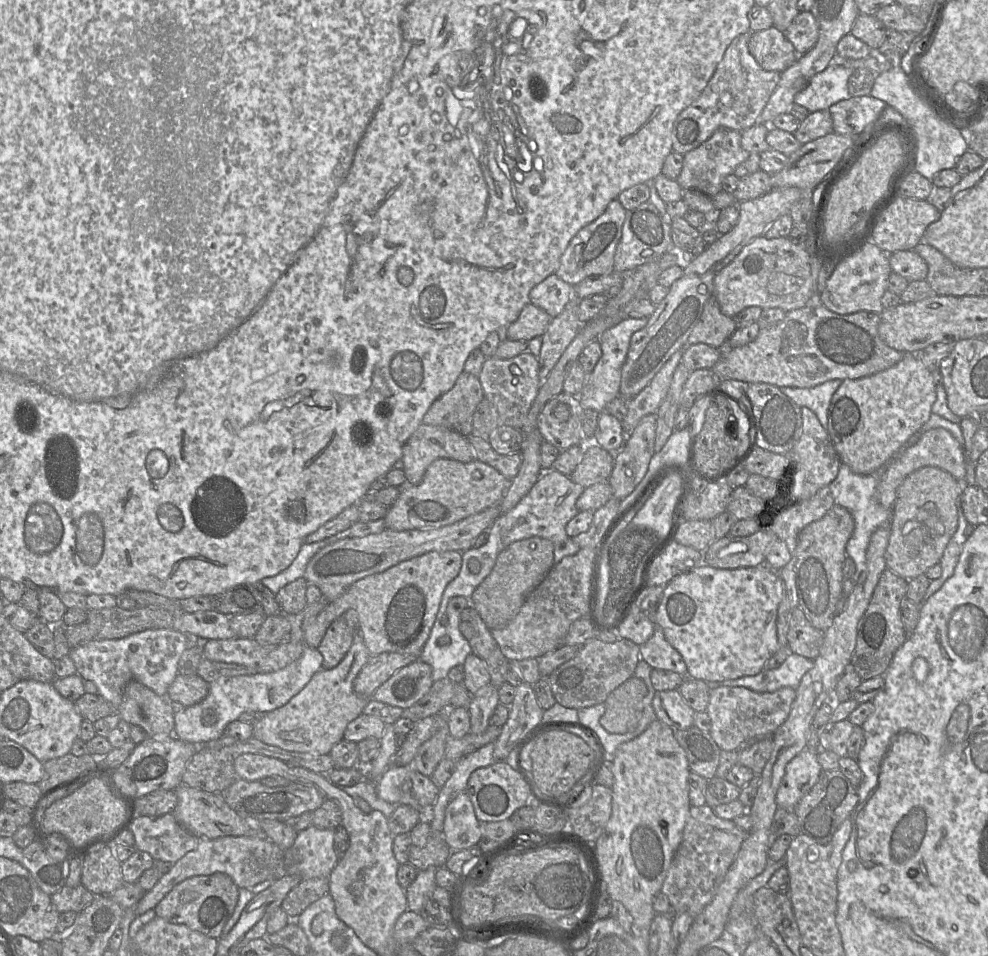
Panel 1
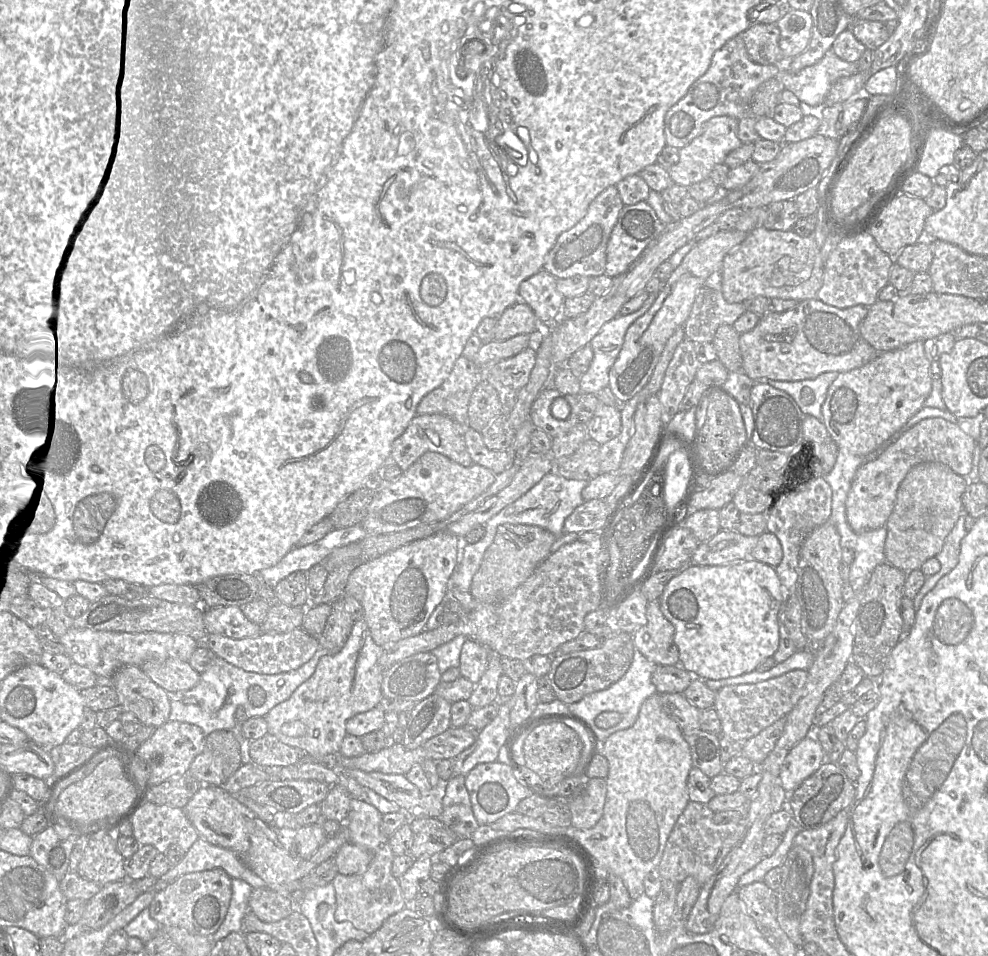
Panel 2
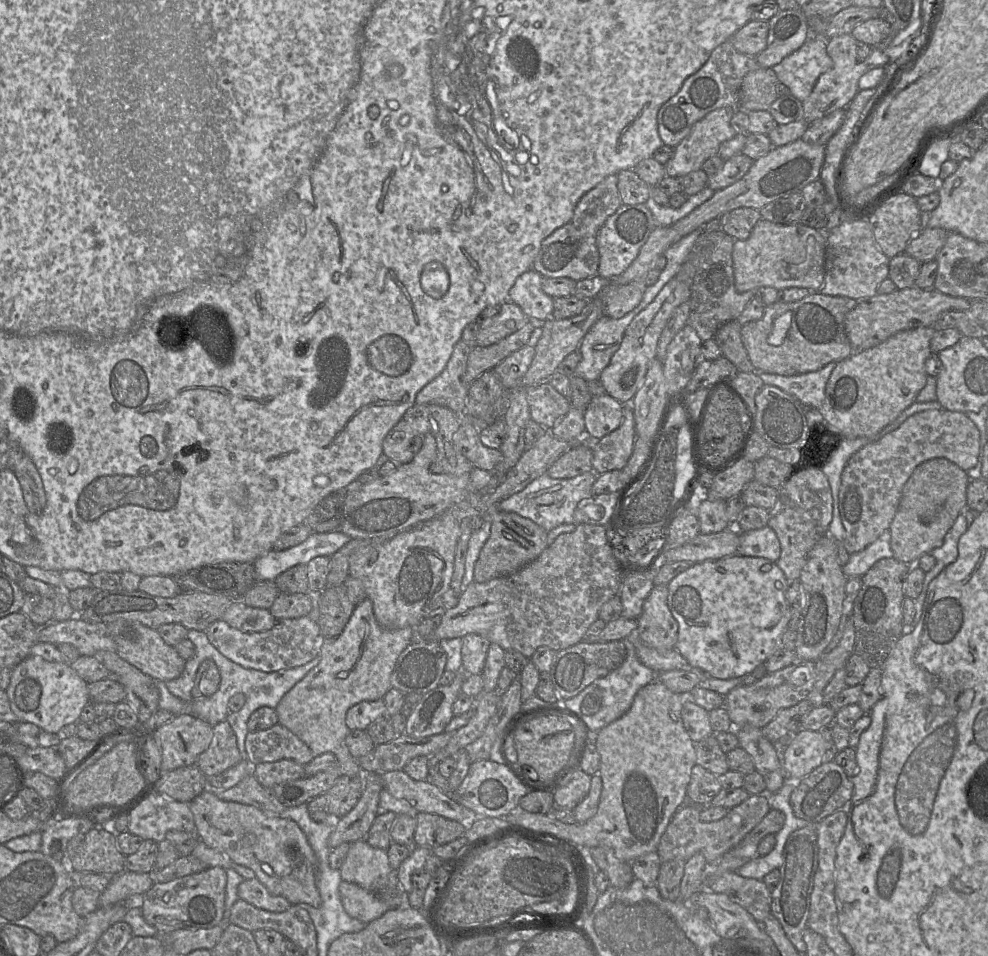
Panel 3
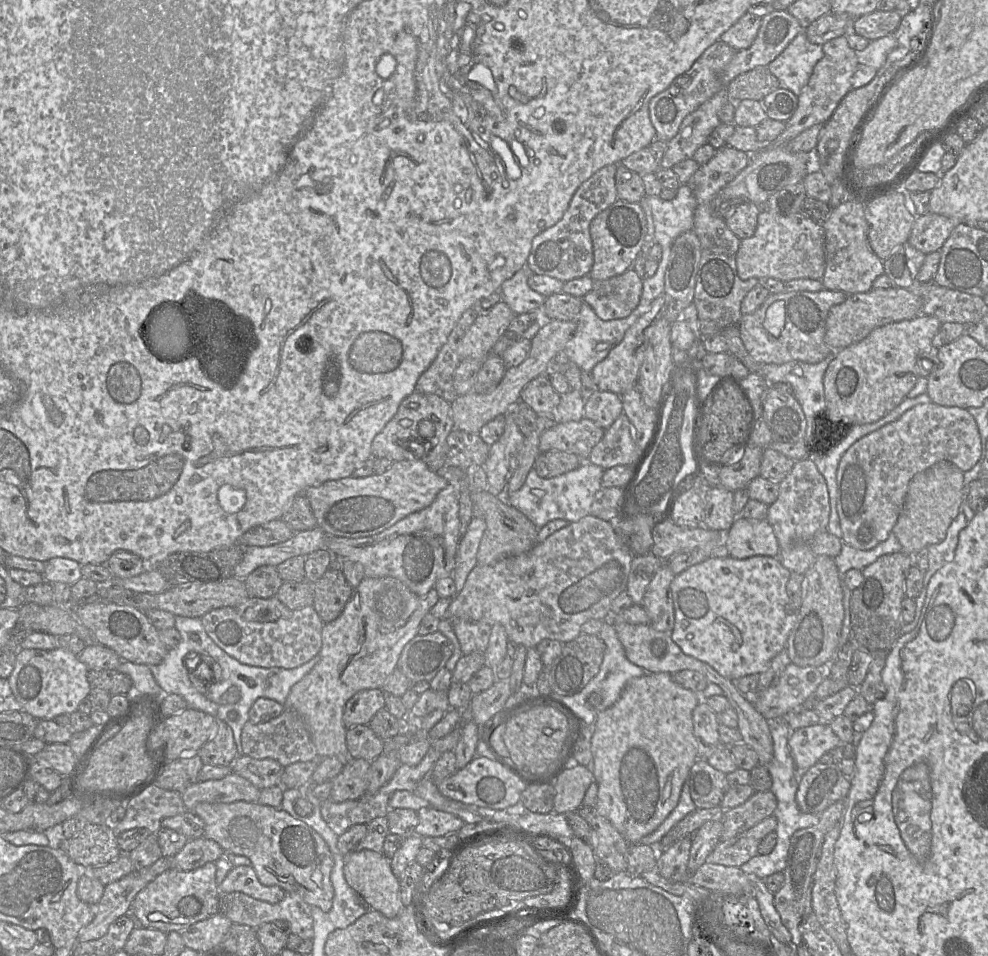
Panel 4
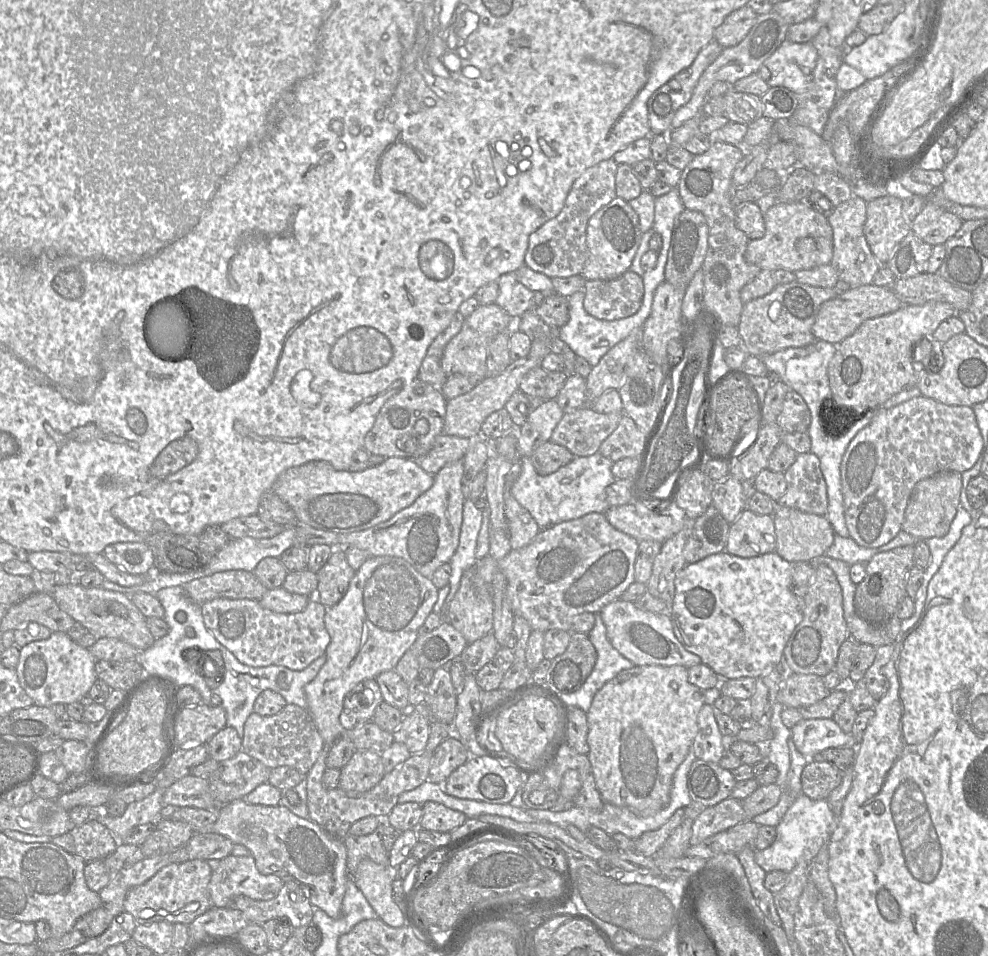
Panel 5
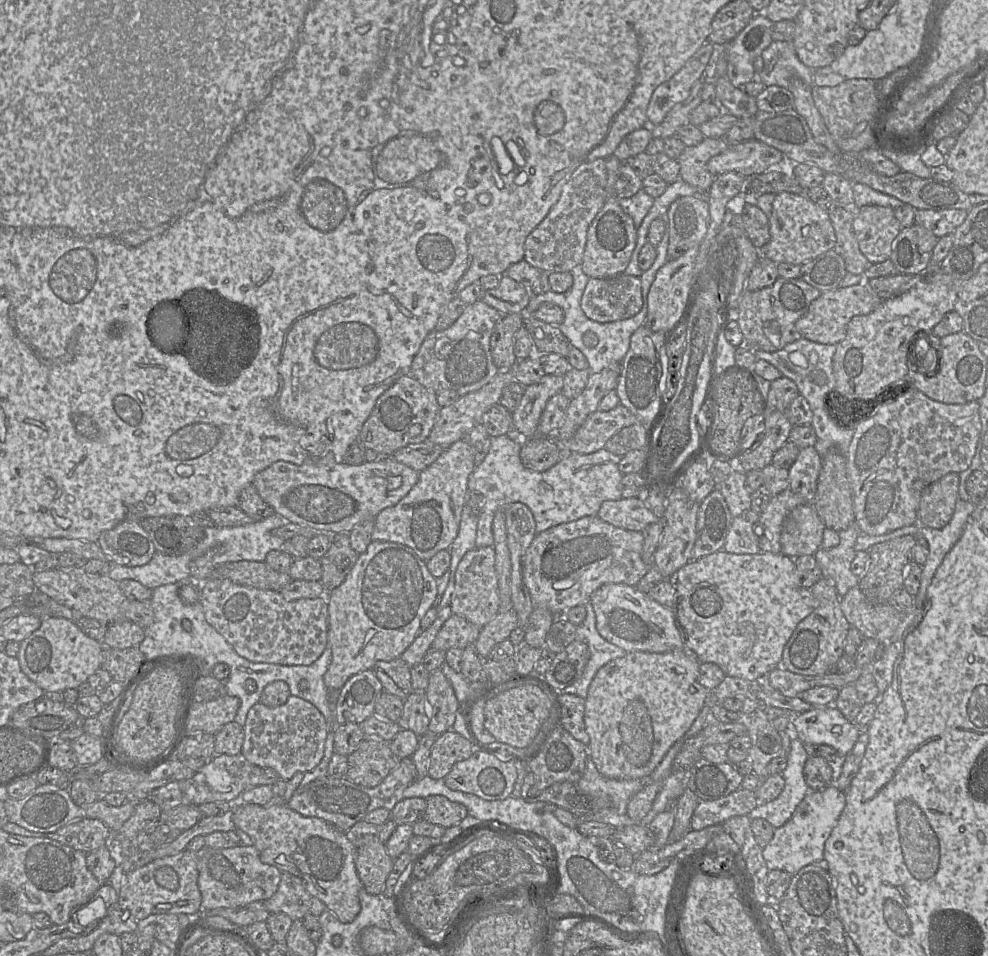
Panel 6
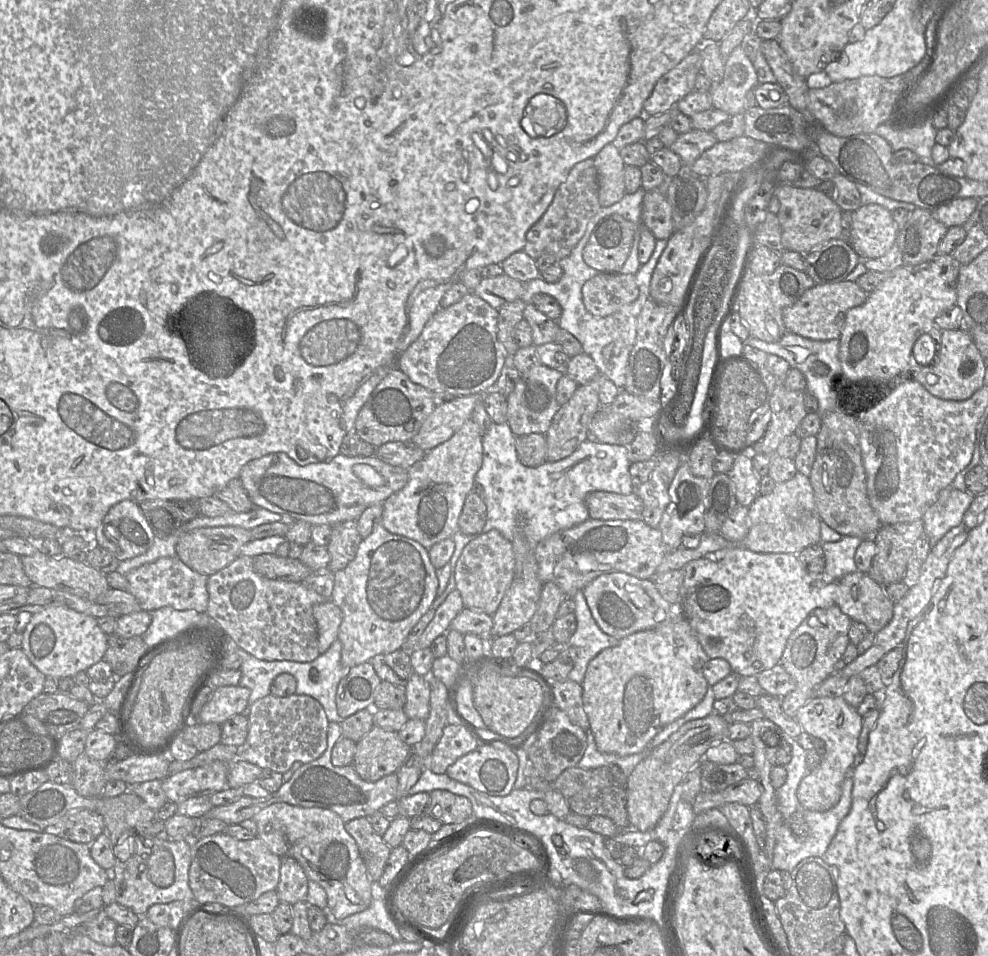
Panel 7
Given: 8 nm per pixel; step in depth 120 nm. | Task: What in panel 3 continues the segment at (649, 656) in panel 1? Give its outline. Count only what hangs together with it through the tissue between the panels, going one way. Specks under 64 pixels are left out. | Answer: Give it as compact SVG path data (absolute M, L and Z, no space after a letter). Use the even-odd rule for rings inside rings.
M667 585L654 586L643 604L642 614L637 618L635 636L645 645L658 651L668 651L675 648L678 636L678 623L673 617L668 604Z

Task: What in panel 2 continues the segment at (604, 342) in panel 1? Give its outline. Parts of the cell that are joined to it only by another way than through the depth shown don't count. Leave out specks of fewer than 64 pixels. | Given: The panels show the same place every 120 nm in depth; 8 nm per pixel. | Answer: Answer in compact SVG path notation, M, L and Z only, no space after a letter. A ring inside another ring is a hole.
M649 293L637 311L625 316L618 315L606 322L590 341L593 359L587 372L579 378L581 393L595 394L608 387L609 371L619 355L627 329L649 310L657 296L658 293Z

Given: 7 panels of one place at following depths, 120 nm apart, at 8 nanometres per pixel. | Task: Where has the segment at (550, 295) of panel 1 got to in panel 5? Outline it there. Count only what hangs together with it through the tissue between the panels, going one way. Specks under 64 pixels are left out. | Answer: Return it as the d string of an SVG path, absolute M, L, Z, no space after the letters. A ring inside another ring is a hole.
M516 273L503 274L497 280L499 294L495 304L504 309L514 320L527 312L534 292L520 283Z

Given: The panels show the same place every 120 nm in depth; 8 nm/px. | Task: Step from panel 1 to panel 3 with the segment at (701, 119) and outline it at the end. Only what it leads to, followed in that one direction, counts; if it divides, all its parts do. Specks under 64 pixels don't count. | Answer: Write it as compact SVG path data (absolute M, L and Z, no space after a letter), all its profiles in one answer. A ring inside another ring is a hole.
M729 40L718 45L705 64L690 75L680 90L659 109L657 123L662 142L675 148L690 133L693 125L709 112L720 108L739 109L741 82L747 73L758 68L755 57L738 52Z

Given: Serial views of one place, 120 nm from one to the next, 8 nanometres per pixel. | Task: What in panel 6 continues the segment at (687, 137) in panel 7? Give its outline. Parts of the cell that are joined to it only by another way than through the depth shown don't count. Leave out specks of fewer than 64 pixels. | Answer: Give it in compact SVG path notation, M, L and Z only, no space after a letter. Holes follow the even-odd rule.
M707 137L698 145L686 146L678 158L680 178L694 186L700 193L707 193L715 178L708 171L707 163L728 147L729 144L723 138Z

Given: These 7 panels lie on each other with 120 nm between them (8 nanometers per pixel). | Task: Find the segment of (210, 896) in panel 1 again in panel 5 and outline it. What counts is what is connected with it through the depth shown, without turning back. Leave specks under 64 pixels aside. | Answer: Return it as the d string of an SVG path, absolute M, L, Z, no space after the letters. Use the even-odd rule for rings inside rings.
M189 859L182 863L169 863L144 884L128 891L124 911L130 913L137 924L166 921L188 926L212 907L209 894L211 875L212 868L205 860Z

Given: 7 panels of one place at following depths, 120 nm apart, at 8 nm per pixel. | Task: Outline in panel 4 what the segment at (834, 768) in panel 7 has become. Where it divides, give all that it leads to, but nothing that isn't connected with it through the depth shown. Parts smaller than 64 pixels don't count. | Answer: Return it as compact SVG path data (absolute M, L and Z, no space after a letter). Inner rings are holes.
M830 723L799 728L791 731L788 746L799 773L807 771L819 762L828 751L833 751L843 743L833 732Z

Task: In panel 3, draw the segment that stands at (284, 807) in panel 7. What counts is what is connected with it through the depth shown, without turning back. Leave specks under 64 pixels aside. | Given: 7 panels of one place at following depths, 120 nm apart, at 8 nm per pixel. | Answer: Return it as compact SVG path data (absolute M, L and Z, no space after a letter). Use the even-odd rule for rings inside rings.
M206 789L189 803L200 841L222 852L231 861L251 869L273 895L282 896L292 905L322 905L316 887L317 857L304 832L290 818L263 812L246 804L223 801Z

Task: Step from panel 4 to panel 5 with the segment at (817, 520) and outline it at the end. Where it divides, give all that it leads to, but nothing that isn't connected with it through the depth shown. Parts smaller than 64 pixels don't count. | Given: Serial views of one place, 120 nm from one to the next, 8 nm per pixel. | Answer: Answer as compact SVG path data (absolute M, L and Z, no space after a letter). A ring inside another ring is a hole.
M798 454L794 463L784 472L784 476L787 487L777 501L778 507L827 516L827 486L820 469L820 461L815 454Z

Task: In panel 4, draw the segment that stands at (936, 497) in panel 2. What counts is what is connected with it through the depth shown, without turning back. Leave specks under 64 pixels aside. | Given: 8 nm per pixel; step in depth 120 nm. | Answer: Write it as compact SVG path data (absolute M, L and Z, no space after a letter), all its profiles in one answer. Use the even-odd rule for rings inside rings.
M939 461L913 476L903 508L892 529L902 546L901 552L913 556L922 548L941 543L945 539L950 524L960 511L963 486L964 471L948 461Z

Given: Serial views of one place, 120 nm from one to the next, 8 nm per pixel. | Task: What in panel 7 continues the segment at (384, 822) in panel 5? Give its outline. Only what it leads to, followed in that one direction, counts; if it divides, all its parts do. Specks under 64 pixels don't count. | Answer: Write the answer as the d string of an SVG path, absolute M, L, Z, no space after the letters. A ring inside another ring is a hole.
M367 817L355 818L345 823L345 829L356 841L369 879L374 885L377 884L392 848L375 832Z

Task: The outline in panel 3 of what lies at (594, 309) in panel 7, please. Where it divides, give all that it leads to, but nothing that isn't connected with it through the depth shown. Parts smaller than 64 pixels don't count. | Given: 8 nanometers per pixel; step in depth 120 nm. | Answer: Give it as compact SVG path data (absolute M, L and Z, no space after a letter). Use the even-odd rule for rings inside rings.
M634 281L626 285L608 282L603 291L595 298L600 298L605 304L605 315L613 319L620 319L640 304L647 286L642 281Z

